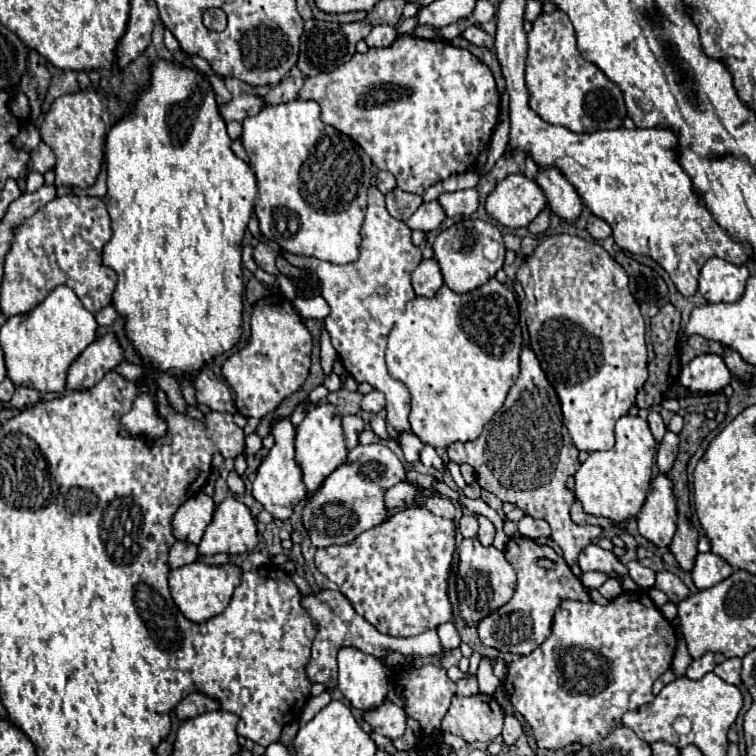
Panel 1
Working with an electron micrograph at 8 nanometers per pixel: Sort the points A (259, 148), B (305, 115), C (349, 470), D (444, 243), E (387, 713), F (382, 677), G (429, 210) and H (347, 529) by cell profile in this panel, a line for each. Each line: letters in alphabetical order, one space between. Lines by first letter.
A B
C H
D
E
F
G

